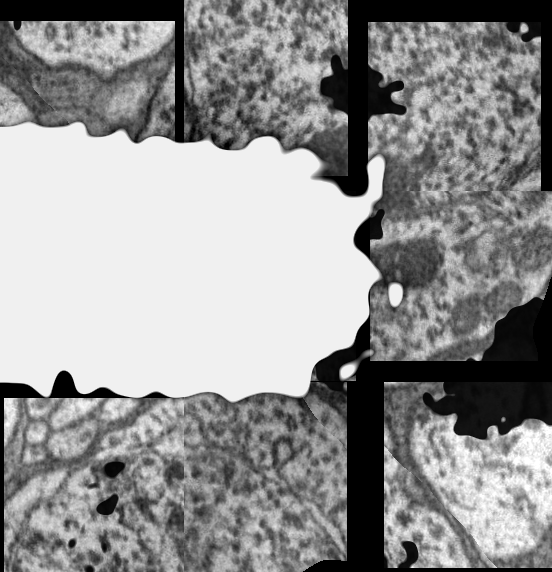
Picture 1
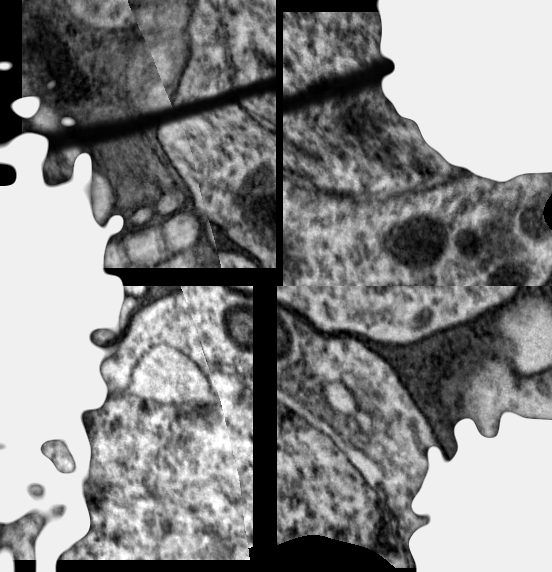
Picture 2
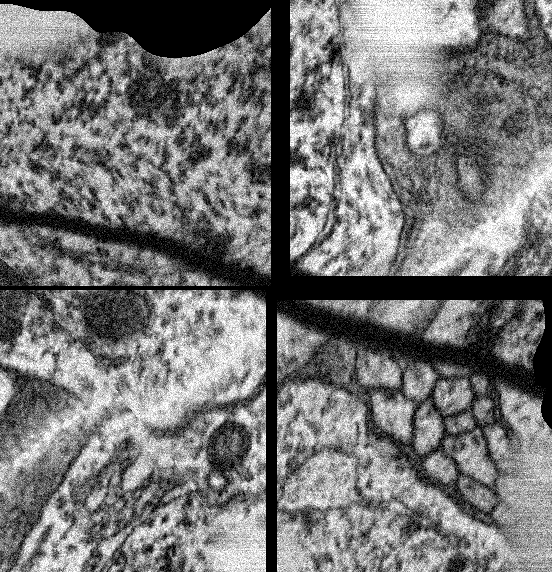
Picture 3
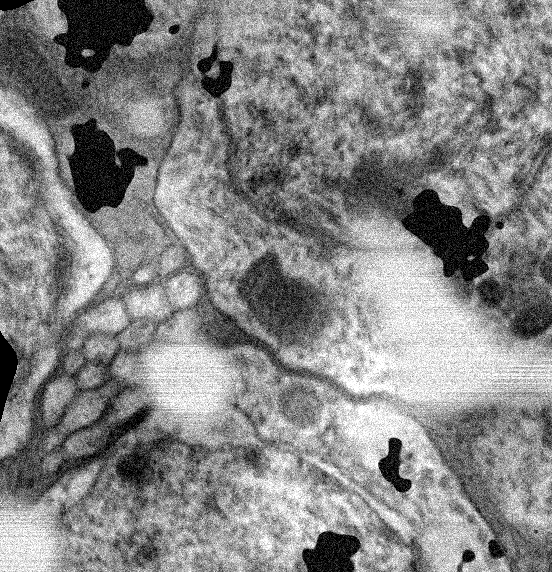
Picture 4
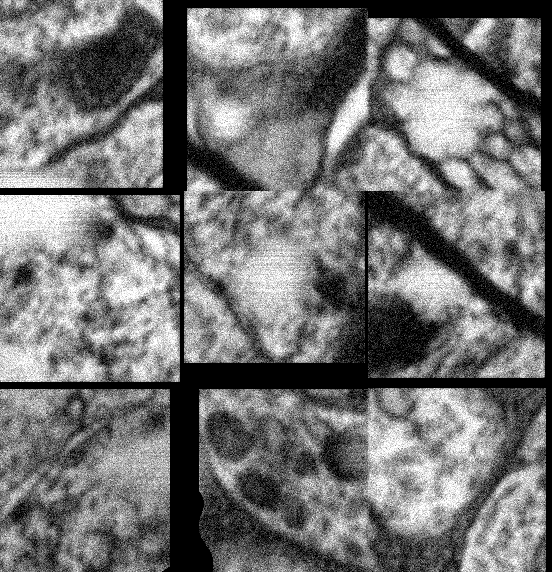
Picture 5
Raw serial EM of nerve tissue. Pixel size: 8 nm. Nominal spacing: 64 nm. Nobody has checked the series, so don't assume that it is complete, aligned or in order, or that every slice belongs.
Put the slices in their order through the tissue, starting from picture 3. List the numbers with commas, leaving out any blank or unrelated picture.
3, 2, 4, 5, 1

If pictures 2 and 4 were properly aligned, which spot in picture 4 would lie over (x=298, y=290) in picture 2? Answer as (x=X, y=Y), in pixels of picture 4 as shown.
(x=327, y=357)

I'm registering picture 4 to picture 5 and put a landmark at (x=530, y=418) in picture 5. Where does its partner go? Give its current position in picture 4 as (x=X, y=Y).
(x=433, y=439)

